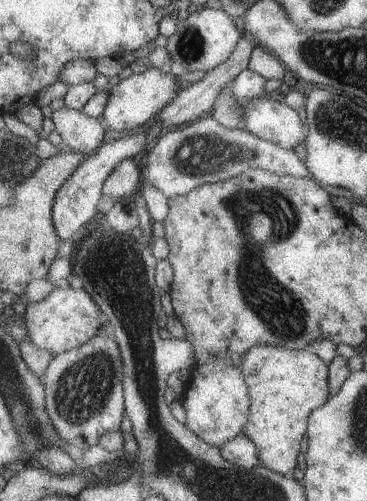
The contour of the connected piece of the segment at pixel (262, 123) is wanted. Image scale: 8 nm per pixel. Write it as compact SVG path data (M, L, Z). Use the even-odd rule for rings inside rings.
M267 96L241 103L247 111L245 128L258 138L273 141L288 151L308 144L309 128L294 108Z

